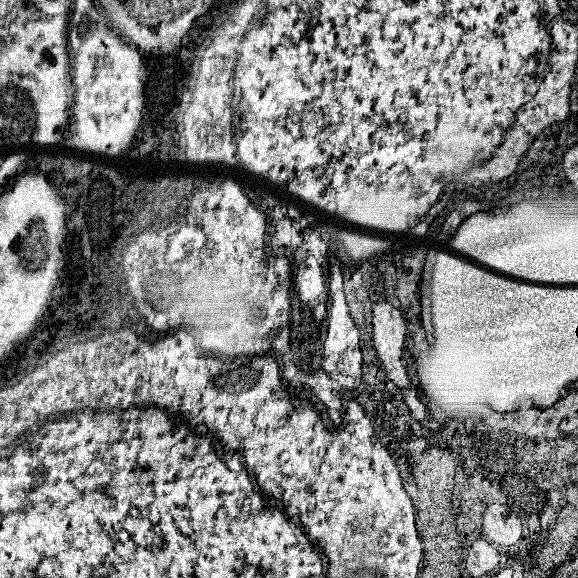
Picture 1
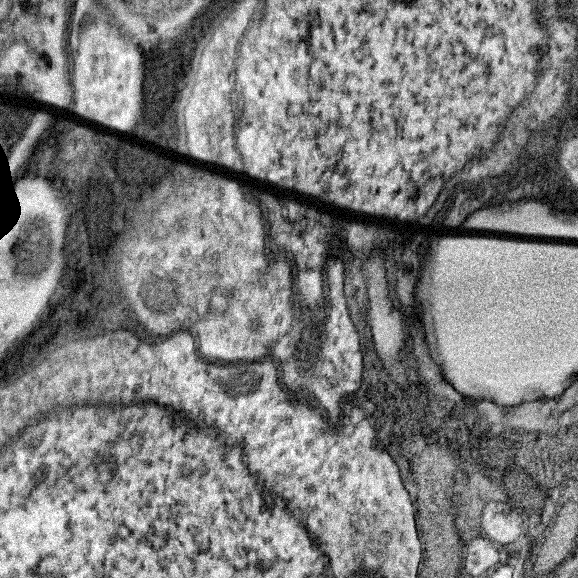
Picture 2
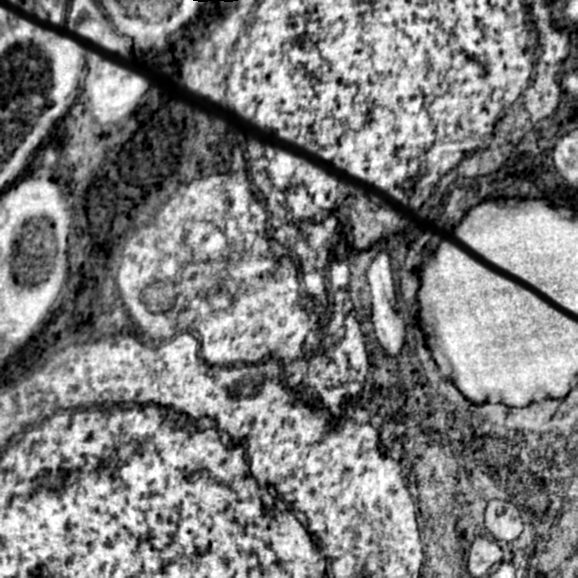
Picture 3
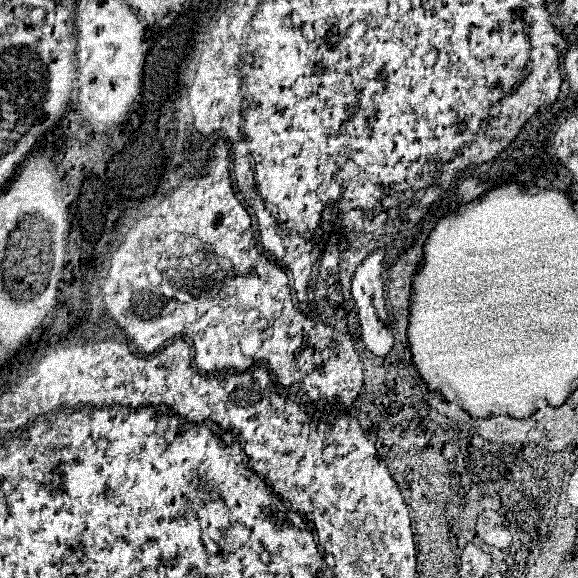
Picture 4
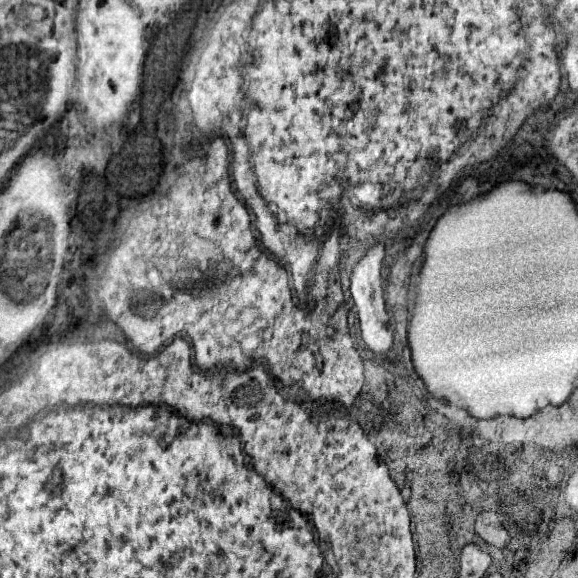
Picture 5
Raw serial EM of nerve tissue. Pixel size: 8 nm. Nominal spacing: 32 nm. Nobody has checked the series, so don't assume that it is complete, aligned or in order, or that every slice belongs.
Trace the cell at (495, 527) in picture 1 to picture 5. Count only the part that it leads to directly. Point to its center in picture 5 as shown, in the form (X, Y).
(488, 526)

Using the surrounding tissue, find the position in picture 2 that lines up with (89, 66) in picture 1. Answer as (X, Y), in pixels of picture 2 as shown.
(88, 67)

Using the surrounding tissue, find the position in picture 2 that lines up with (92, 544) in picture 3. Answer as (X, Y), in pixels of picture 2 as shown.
(92, 541)

